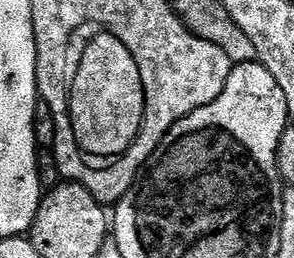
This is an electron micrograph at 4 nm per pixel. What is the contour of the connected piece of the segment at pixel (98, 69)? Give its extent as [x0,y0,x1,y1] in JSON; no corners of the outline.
[68,36,145,158]

